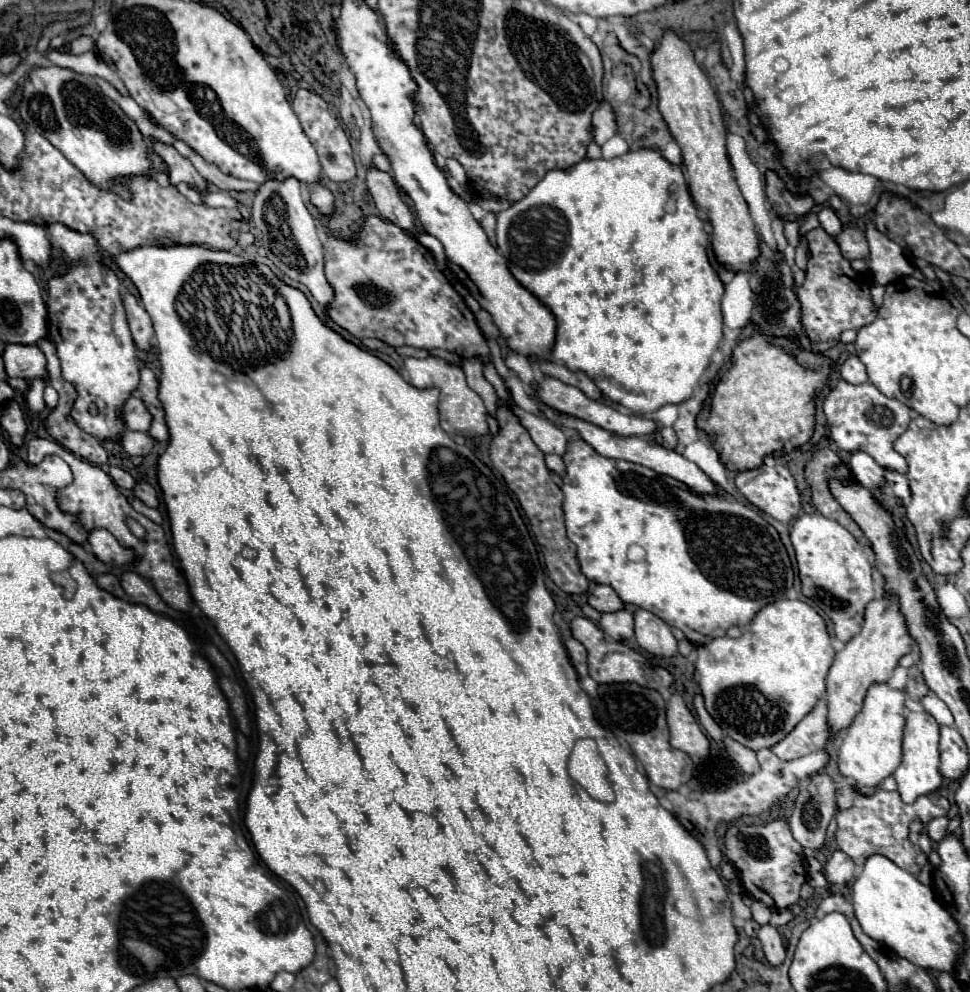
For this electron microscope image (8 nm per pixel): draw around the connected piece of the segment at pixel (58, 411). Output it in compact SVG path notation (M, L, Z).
M41 339L37 345L39 345L39 349L45 353L45 357L47 357L49 383L51 383L51 385L57 389L57 393L59 393L59 403L57 403L55 409L51 409L51 413L49 413L49 417L47 417L47 421L45 421L47 433L49 433L57 443L61 443L61 445L67 447L69 451L73 451L75 455L81 455L83 459L87 459L87 461L91 461L91 463L95 463L95 465L107 463L107 451L103 449L103 445L99 443L99 439L95 439L93 435L89 435L89 433L85 433L83 429L79 429L77 423L75 423L75 421L71 419L71 415L69 415L69 411L71 411L71 407L73 407L73 401L75 401L75 387L61 377L61 367L59 367L59 359L57 359L57 355L55 355L55 345L53 345L53 341Z

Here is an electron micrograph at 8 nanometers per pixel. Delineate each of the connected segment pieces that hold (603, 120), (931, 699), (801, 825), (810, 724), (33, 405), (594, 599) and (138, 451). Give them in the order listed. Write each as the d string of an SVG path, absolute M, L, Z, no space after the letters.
M603 101L599 109L593 115L593 125L595 125L595 143L603 145L607 139L611 139L617 133L617 115L611 107L611 103Z
M927 693L927 695L921 699L921 705L937 719L939 725L953 725L953 715L951 715L951 711L947 709L947 705L945 705L935 693Z
M817 773L797 795L795 809L789 817L793 837L807 849L821 849L831 817L837 811L835 783L829 775Z
M819 701L815 709L807 713L791 733L787 733L779 743L771 747L771 751L785 761L821 751L829 741L825 717L827 717L827 705Z
M43 377L31 381L29 391L27 391L27 405L29 405L31 411L41 411L41 409L45 407L43 389L45 389L45 379L43 379Z
M593 585L587 597L587 603L599 613L613 613L613 611L623 609L623 601L607 585Z
M125 431L119 443L127 455L147 455L153 449L153 439L149 433L139 431Z

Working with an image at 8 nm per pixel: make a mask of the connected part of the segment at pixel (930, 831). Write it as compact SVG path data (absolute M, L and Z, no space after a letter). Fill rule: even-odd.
M939 817L939 819L933 819L927 825L927 835L929 835L929 839L933 843L939 843L945 837L945 833L947 833L947 821L949 821L947 817Z

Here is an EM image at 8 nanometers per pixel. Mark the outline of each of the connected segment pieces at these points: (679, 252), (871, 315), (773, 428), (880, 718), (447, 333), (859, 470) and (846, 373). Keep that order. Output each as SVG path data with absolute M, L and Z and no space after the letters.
M637 149L627 151L625 155L613 159L583 159L567 169L551 169L545 177L517 203L505 211L497 211L497 245L499 253L505 255L511 273L523 287L545 303L557 319L557 341L553 345L553 357L565 361L571 371L585 371L601 393L635 413L653 413L661 405L681 403L689 399L697 387L703 371L707 369L711 355L723 339L723 321L721 321L721 297L725 285L709 263L707 245L709 235L703 231L703 221L697 215L697 207L687 191L687 183L679 165L667 161L657 149Z
M817 227L807 233L807 239L811 257L807 261L807 279L797 289L797 295L803 303L803 327L811 341L811 349L815 353L827 353L839 343L839 335L843 329L861 329L863 325L871 323L877 315L877 307L871 301L871 291L861 289L861 285L845 275L839 267L839 257L833 257L841 253L835 237L831 237L823 227Z
M753 335L745 341L741 341L731 355L731 361L723 365L725 369L715 385L713 395L709 397L709 403L699 411L697 415L697 429L705 431L713 439L713 449L719 453L721 463L731 471L745 471L761 467L763 459L767 455L785 451L791 453L797 447L805 445L815 427L815 397L817 391L823 389L827 373L829 373L831 361L823 361L823 371L813 371L801 367L791 355L787 355L783 349L767 343L761 335Z
M871 685L863 701L861 713L855 717L851 727L839 747L839 771L841 775L853 779L853 787L861 795L873 795L881 781L899 767L901 763L901 737L903 737L903 717L905 693L889 689L883 685Z
M369 215L365 217L359 233L351 239L329 235L325 239L325 277L333 287L335 295L327 305L327 315L347 329L353 337L377 337L391 347L439 347L459 357L481 357L489 359L489 347L481 333L471 309L465 305L461 295L451 287L443 271L437 269L435 259L427 247L423 247L413 235L397 227L395 223Z
M855 451L851 453L851 461L849 461L851 473L855 475L855 479L859 483L863 483L869 489L879 489L883 485L883 467L875 463L875 459L863 451Z
M851 355L847 357L843 363L841 363L841 377L849 383L865 383L867 381L867 371L865 371L865 365L859 361L857 355Z

